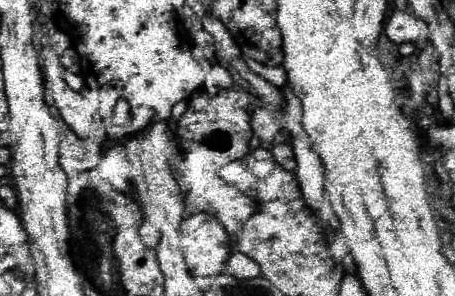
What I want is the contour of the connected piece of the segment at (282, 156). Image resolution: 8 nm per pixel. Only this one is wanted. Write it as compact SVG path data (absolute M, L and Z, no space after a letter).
M278 143L272 149L272 155L274 155L276 163L282 165L282 167L286 167L288 171L296 169L296 161L294 161L294 153L292 153L292 145L290 143Z

